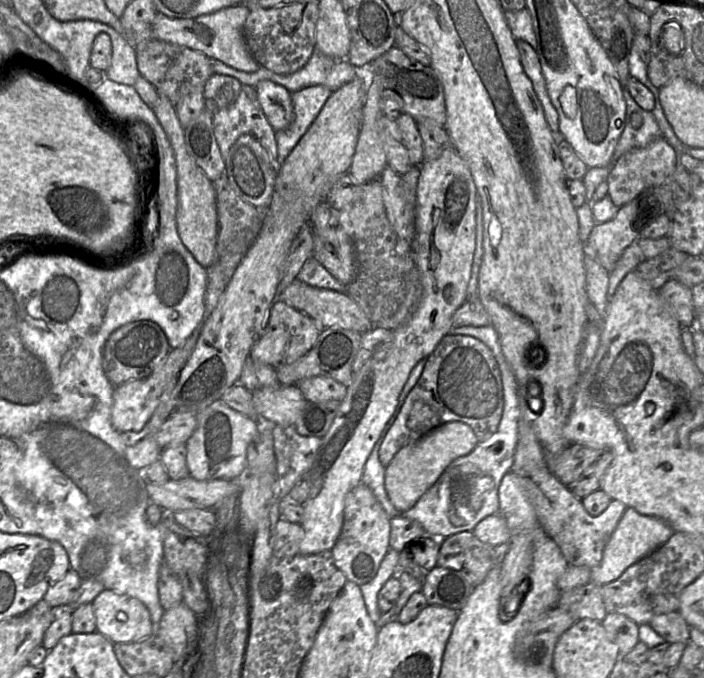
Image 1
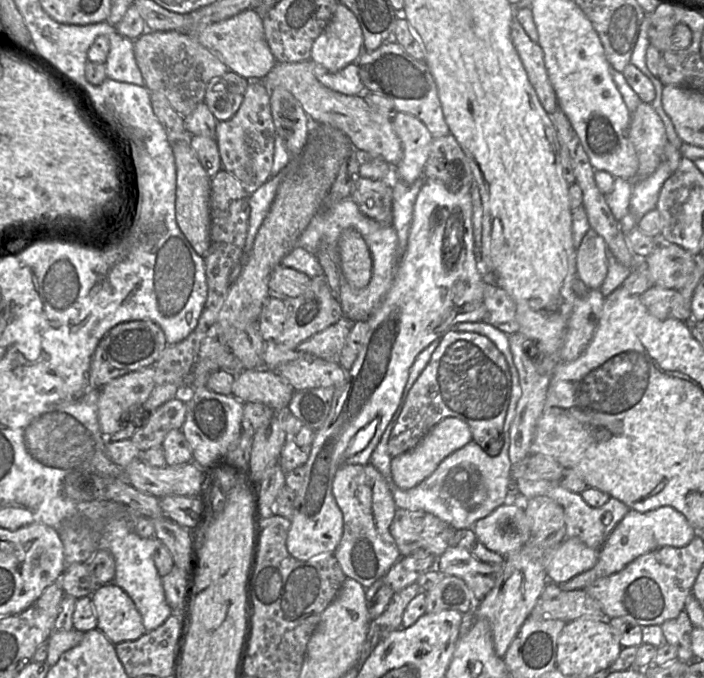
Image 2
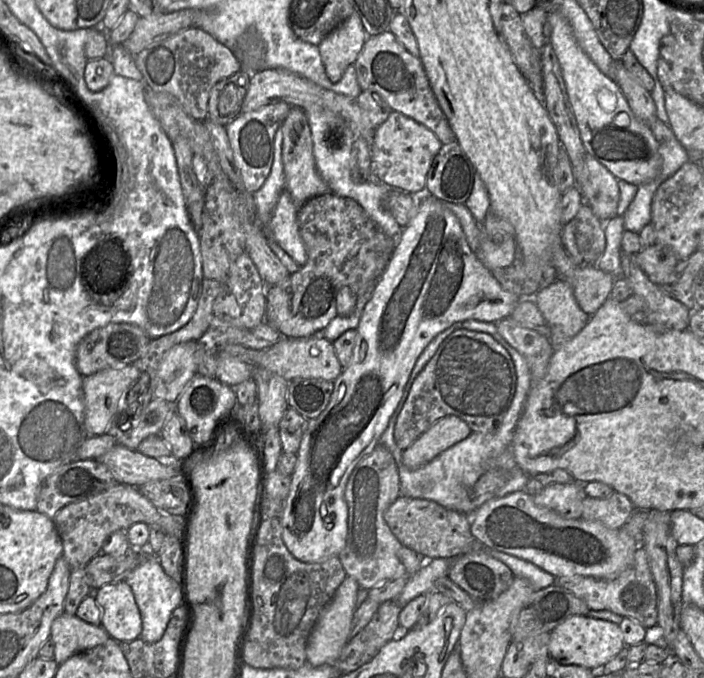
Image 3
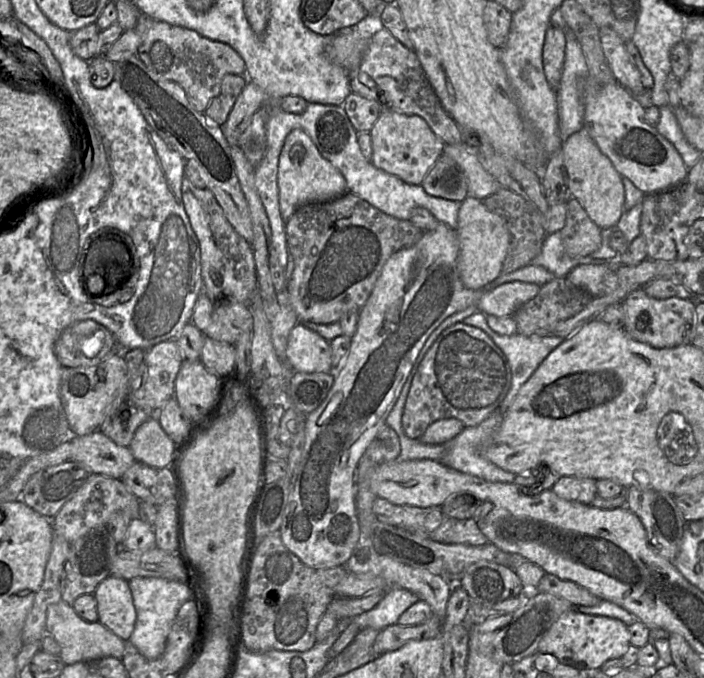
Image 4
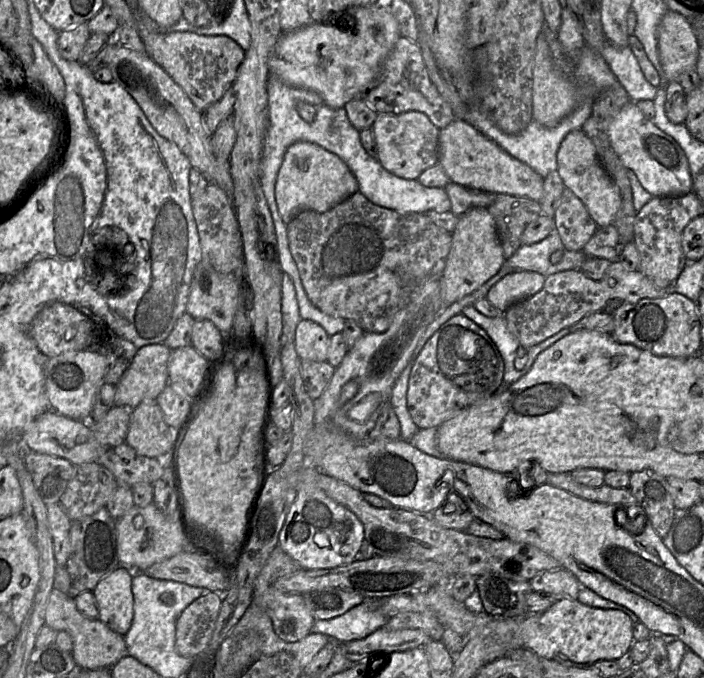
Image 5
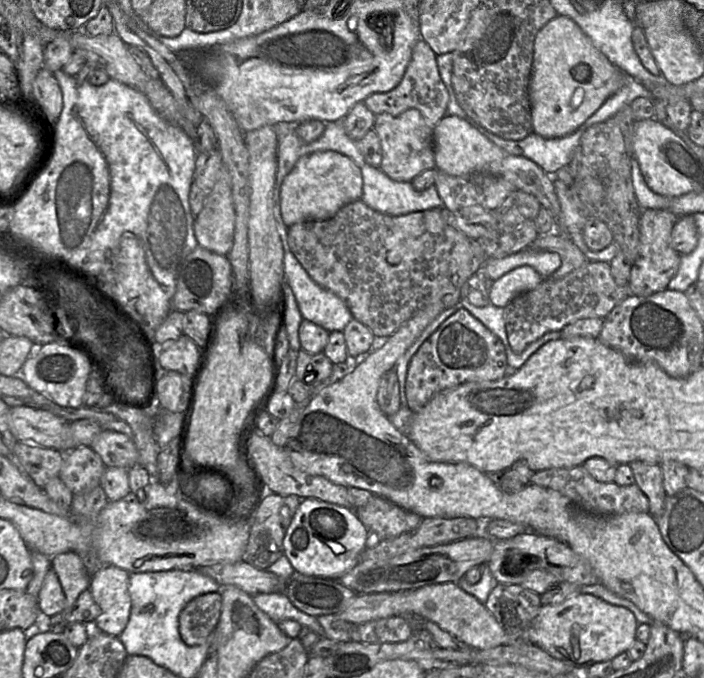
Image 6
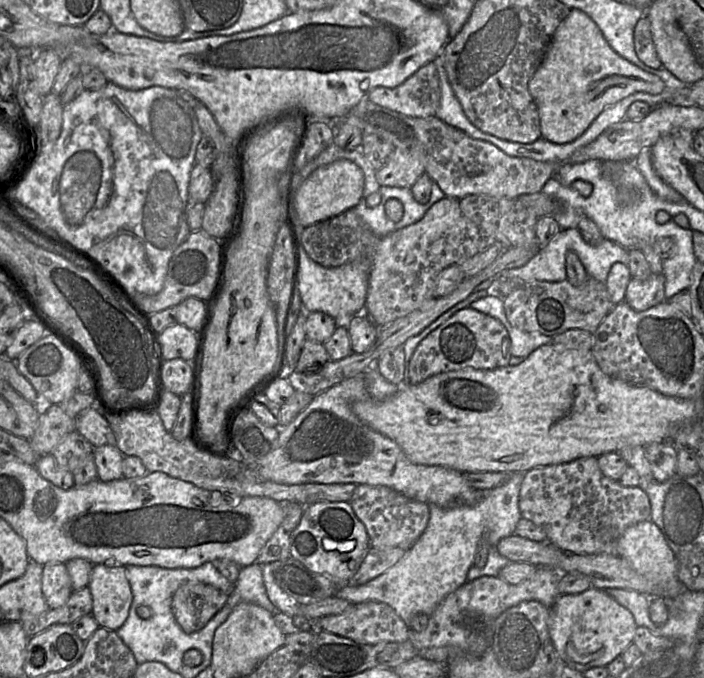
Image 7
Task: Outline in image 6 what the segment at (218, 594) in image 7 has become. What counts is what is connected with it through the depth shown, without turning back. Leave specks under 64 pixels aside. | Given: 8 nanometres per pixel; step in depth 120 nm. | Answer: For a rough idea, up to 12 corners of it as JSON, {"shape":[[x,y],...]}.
{"shape":[[222,595],[192,599],[179,615],[188,646],[204,644],[216,629]]}

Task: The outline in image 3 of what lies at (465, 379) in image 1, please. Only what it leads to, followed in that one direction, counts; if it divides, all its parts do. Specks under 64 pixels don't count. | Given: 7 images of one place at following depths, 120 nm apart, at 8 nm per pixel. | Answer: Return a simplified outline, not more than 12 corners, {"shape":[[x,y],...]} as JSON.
{"shape":[[456,329],[396,421],[406,450],[449,415],[491,432],[515,366],[487,333]]}

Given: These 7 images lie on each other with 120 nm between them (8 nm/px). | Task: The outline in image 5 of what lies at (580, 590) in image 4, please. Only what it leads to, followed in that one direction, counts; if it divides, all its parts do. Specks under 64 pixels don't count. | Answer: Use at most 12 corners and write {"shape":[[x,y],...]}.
{"shape":[[563,568],[540,572],[534,592],[557,600],[577,599],[581,584]]}

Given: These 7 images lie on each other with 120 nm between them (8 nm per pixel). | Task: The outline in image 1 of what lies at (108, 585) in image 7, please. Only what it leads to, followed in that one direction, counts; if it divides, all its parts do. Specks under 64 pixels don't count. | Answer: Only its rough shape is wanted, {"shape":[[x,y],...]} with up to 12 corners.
{"shape":[[104,589],[92,605],[96,631],[112,643],[156,630],[147,607]]}

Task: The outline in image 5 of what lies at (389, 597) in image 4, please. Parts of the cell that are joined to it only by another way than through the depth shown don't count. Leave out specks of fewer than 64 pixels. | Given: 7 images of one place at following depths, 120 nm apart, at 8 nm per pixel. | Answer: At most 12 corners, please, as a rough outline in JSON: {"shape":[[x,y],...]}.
{"shape":[[367,600],[335,618],[316,619],[311,633],[360,640],[389,617]]}

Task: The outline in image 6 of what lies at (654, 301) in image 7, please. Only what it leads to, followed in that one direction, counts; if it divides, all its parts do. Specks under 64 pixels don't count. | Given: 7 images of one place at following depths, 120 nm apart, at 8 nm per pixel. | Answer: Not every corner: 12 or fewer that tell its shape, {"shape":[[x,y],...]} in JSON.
{"shape":[[640,213],[639,255],[628,282],[634,296],[665,290],[681,255],[671,246],[679,217]]}

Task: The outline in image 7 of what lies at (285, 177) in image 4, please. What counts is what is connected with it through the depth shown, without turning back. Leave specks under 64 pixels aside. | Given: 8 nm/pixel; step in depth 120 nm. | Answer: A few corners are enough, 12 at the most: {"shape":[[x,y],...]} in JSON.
{"shape":[[341,159],[313,171],[294,198],[297,233],[354,209],[364,175]]}

